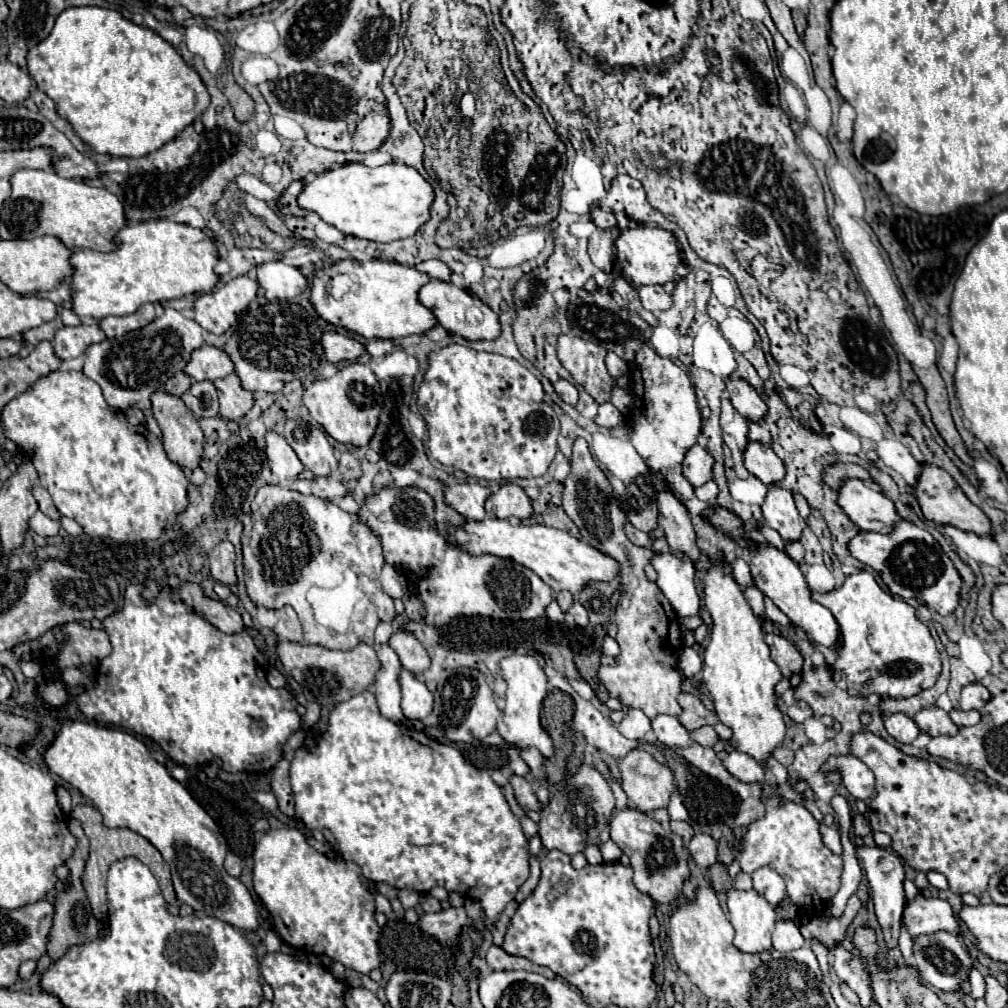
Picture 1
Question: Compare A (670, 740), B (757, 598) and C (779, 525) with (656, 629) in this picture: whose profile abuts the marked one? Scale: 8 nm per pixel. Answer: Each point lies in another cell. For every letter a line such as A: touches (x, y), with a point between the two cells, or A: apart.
A: touches (666, 714)
B: apart
C: apart

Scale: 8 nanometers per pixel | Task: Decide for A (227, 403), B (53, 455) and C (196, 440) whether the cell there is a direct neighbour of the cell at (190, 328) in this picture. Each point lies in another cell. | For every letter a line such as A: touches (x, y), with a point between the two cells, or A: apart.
A: apart
B: touches (99, 386)
C: touches (151, 396)

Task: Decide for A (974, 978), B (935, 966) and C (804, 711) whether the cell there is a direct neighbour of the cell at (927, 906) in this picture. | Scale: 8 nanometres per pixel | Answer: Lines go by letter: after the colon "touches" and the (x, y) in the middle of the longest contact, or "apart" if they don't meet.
A: apart
B: touches (938, 931)
C: apart

